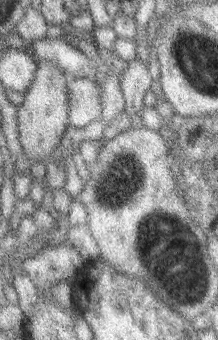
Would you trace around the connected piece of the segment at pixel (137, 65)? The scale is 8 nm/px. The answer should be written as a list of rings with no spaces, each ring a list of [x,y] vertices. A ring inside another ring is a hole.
[[[138,58],[128,60],[127,63],[128,66],[119,76],[119,87],[123,98],[124,114],[131,119],[138,114],[138,110],[144,108],[142,100],[149,90],[152,79],[150,79],[147,65]]]

